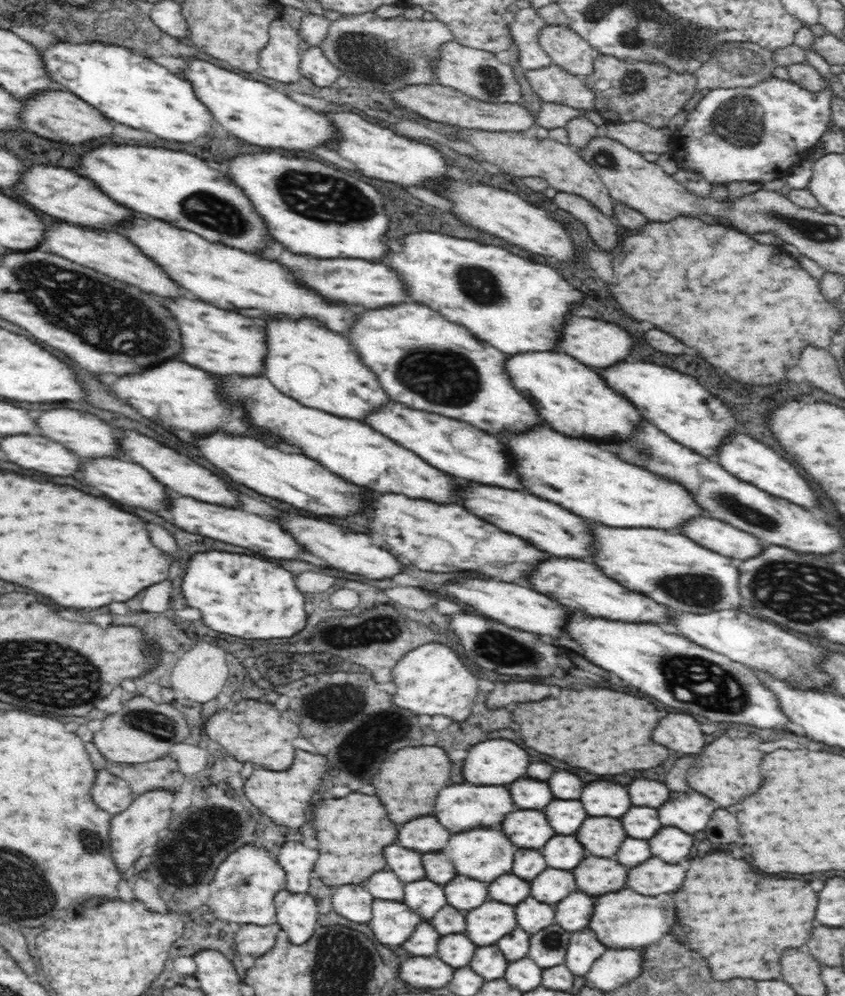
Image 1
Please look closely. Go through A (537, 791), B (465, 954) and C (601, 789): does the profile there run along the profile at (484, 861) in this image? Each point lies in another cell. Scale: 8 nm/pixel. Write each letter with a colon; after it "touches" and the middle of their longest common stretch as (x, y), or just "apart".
A: apart
B: apart
C: apart

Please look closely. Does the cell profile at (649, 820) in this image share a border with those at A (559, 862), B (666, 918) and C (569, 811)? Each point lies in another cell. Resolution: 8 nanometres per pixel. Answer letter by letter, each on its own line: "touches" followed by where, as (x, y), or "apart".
A: apart
B: apart
C: apart

